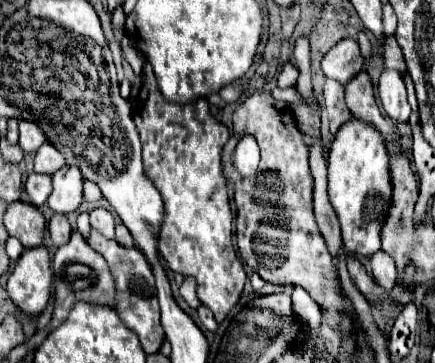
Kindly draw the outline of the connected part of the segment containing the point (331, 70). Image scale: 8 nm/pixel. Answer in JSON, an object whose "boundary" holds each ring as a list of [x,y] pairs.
{"boundary":[[[346,38],[326,52],[326,56],[322,58],[322,72],[326,74],[326,78],[332,78],[346,86],[362,70],[362,64],[364,58],[360,54],[358,42]]]}

